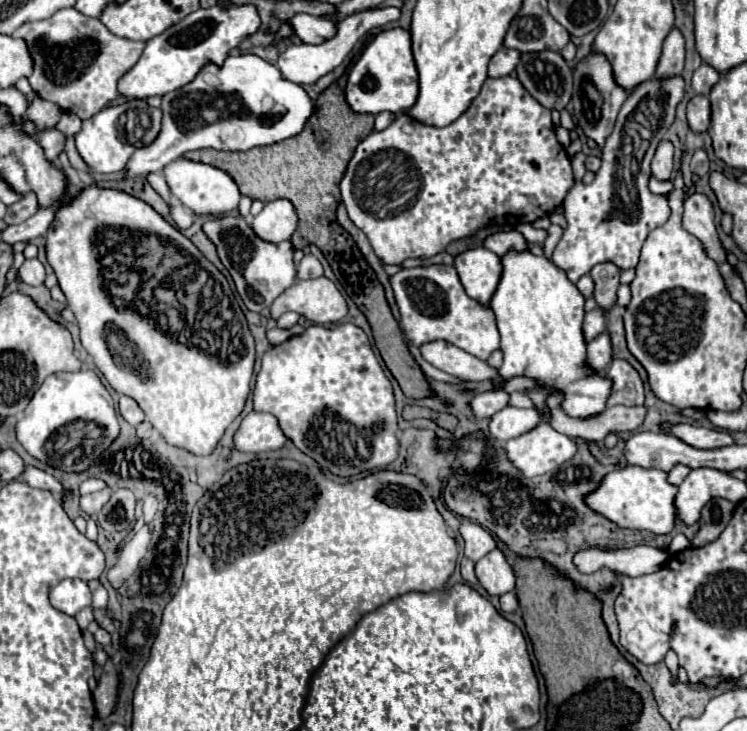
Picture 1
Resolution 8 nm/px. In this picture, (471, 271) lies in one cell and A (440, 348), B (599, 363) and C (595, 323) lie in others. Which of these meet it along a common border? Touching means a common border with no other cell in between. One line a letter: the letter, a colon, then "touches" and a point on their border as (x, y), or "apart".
A: apart
B: apart
C: apart

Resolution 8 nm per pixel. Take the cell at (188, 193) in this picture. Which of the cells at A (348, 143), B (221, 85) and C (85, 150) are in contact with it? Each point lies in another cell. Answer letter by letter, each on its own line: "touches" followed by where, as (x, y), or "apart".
A: touches (219, 168)
B: touches (169, 163)
C: apart

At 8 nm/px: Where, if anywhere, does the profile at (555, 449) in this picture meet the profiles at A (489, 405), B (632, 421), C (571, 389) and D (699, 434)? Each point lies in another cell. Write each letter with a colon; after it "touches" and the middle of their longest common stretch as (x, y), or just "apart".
A: apart
B: touches (559, 431)
C: apart
D: apart

